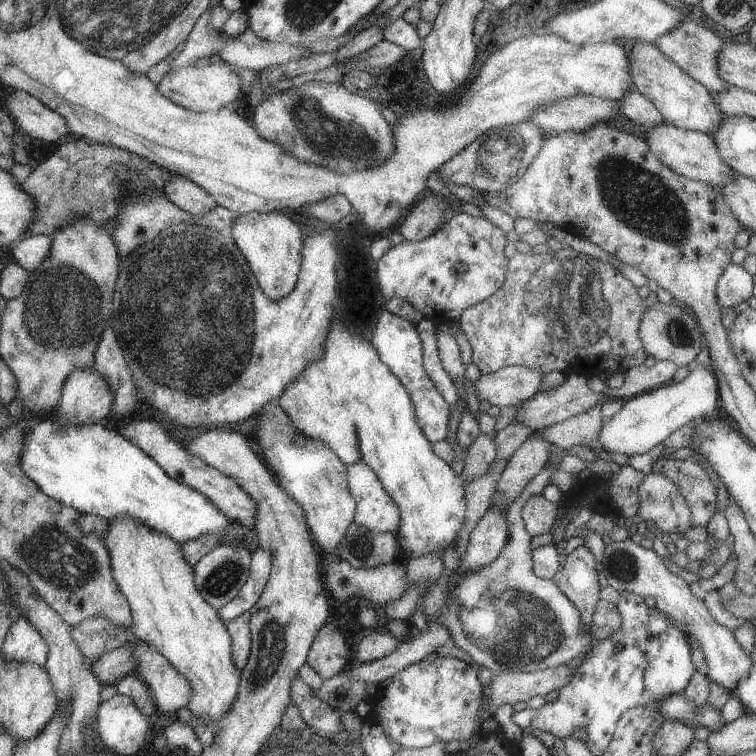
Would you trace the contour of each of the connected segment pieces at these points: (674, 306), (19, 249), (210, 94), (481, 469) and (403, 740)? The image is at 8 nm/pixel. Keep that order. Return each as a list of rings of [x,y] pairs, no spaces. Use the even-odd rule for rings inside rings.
[[[657,301],[653,306],[649,306],[649,309],[644,311],[638,334],[647,355],[651,355],[657,361],[671,362],[675,367],[689,364],[701,348],[701,334],[697,330],[697,322],[677,302],[660,304]]]
[[[31,235],[20,240],[11,250],[16,262],[31,272],[49,256],[51,248],[51,235]]]
[[[214,58],[208,66],[198,68],[194,65],[189,65],[168,71],[162,76],[156,87],[175,106],[202,113],[205,111],[219,111],[229,107],[233,100],[237,98],[237,94],[239,94],[241,80],[225,64],[216,64],[216,59]]]
[[[479,434],[475,442],[467,448],[464,458],[464,468],[461,473],[464,484],[475,476],[485,473],[488,465],[496,458],[496,446],[494,436]]]
[[[436,653],[404,667],[390,678],[383,697],[373,705],[378,726],[391,741],[411,749],[470,739],[475,728],[475,714],[482,704],[479,702],[481,686],[473,670],[461,660],[441,658]]]

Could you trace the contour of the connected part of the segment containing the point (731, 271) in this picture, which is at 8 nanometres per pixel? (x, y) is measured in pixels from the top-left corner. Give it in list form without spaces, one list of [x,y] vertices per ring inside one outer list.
[[[733,264],[724,271],[716,286],[716,302],[721,308],[733,308],[752,296],[753,278],[741,266]]]

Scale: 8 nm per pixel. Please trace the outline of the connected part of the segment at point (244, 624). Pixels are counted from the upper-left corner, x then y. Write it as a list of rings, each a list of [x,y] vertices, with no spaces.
[[[249,611],[239,614],[227,623],[228,634],[232,638],[232,658],[237,668],[247,665],[251,654],[251,614]]]

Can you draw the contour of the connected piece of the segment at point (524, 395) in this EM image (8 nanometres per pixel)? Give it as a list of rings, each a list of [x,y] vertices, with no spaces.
[[[510,365],[502,367],[495,373],[481,375],[477,381],[472,383],[479,394],[479,400],[487,400],[491,405],[502,408],[531,399],[537,392],[541,391],[540,384],[543,376],[543,373],[532,367]]]

